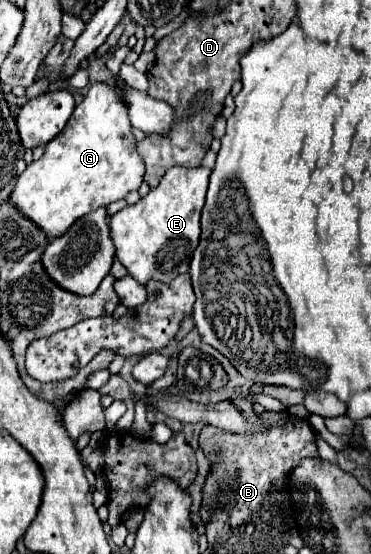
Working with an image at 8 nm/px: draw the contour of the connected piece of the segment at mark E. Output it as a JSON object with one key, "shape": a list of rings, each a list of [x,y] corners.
{"shape":[[[172,167],[156,189],[110,219],[110,239],[116,249],[114,257],[138,283],[146,285],[150,279],[170,283],[176,275],[188,271],[192,253],[198,247],[200,211],[204,207],[208,177],[210,169],[206,167]]]}

